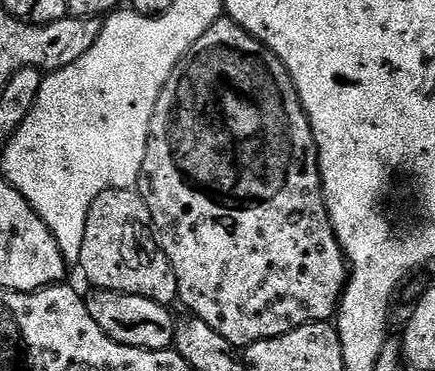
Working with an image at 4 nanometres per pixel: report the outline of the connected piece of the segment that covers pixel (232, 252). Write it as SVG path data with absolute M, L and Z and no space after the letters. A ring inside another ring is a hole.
M229 17L215 21L213 28L189 48L189 52L173 68L165 88L155 105L149 128L149 140L145 148L143 177L139 179L138 193L142 194L151 213L151 225L159 247L165 252L173 272L177 276L178 301L184 302L200 322L209 324L229 344L246 348L255 342L285 336L311 322L331 322L336 317L339 300L347 287L349 267L341 244L335 235L327 205L323 199L323 181L319 175L319 149L311 131L305 108L299 99L297 88L285 68L285 64L265 44L261 44L245 28Z

